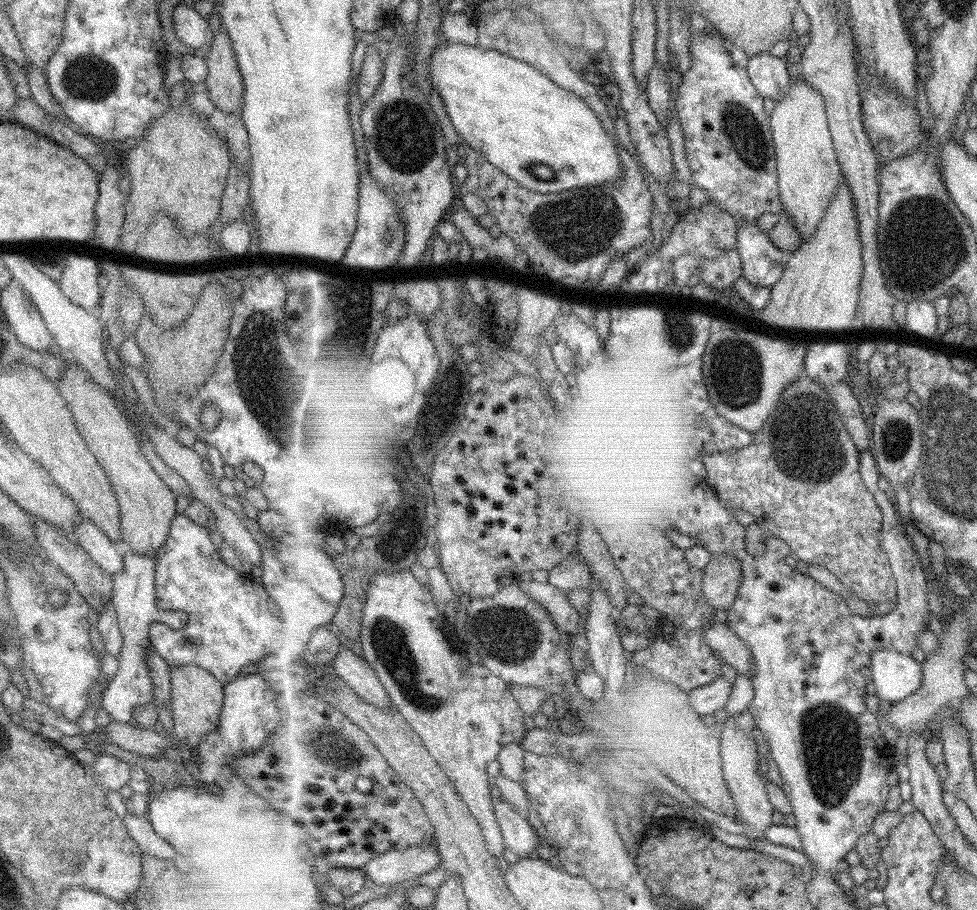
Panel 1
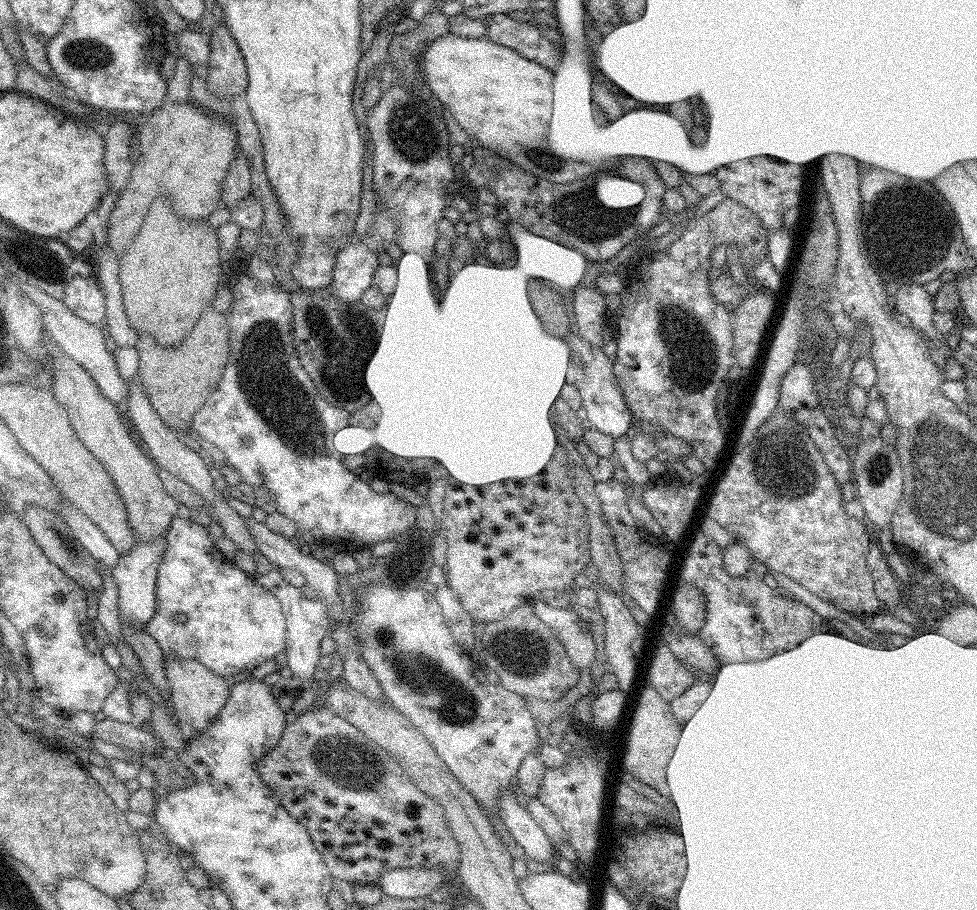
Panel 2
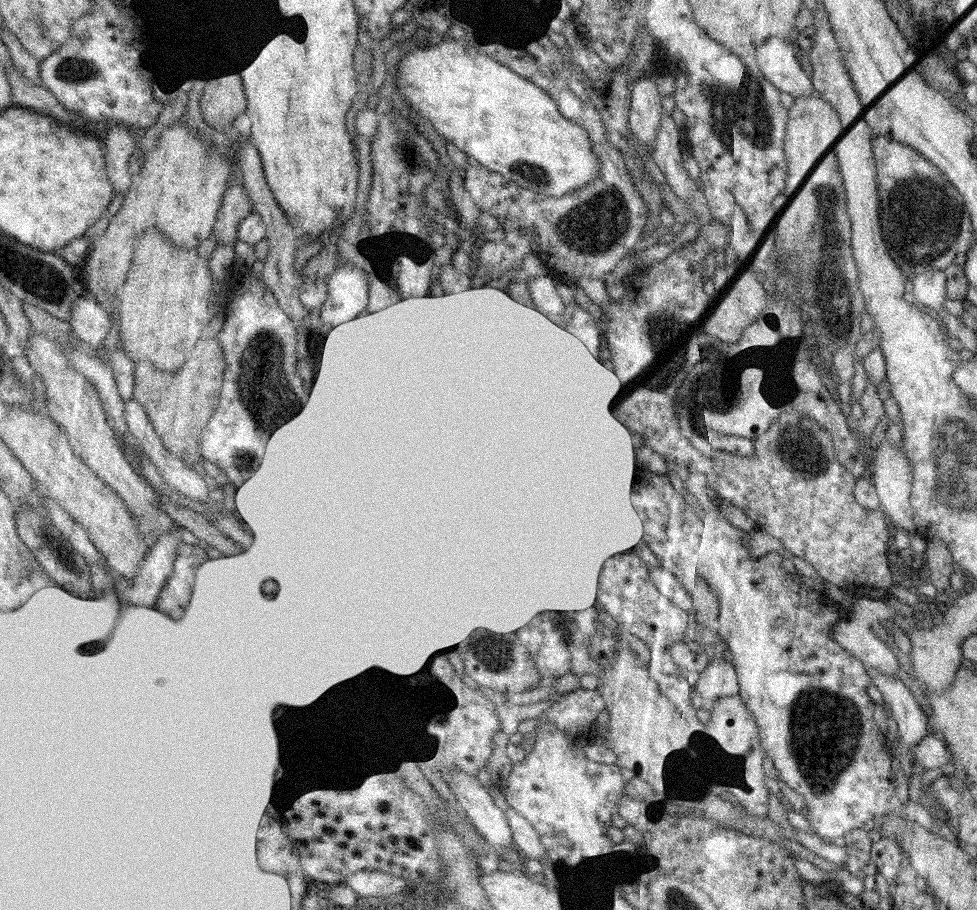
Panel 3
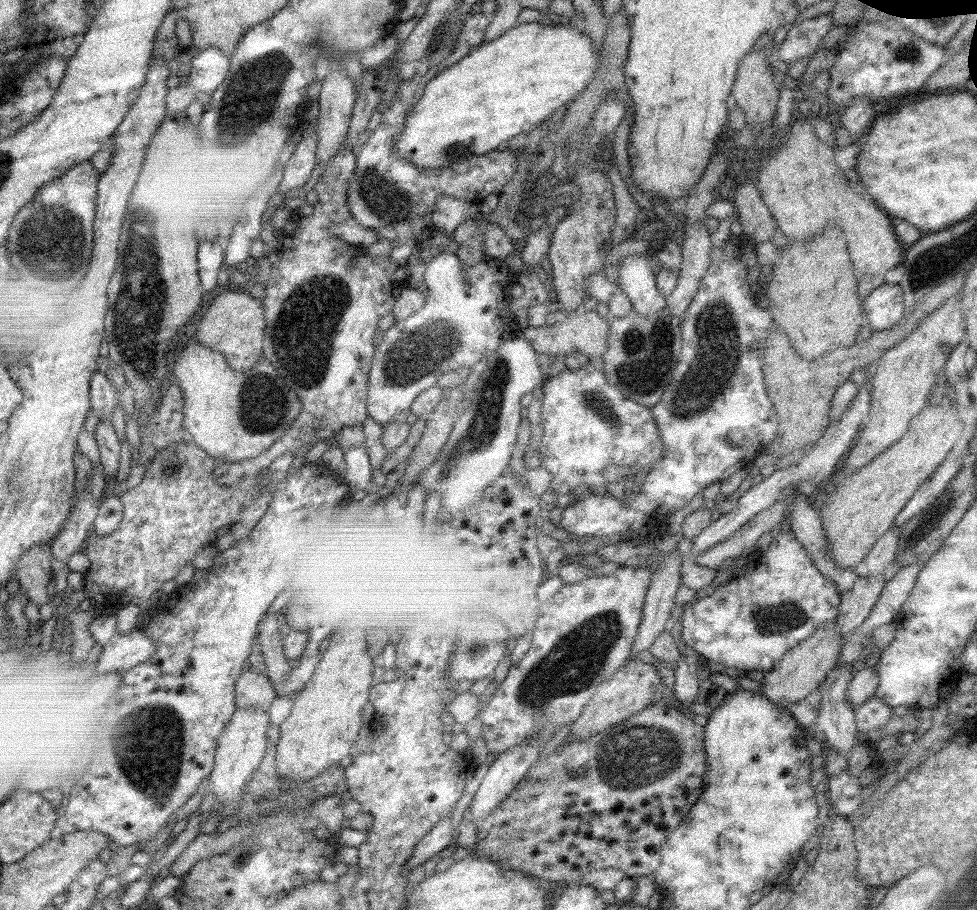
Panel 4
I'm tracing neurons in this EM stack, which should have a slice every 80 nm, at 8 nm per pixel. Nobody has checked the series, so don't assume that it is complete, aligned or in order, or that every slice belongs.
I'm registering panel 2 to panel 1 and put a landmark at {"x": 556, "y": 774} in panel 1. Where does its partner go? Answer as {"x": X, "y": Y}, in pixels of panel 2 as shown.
{"x": 579, "y": 793}

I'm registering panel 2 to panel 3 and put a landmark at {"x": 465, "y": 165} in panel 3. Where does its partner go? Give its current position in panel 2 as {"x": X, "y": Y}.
{"x": 469, "y": 148}

